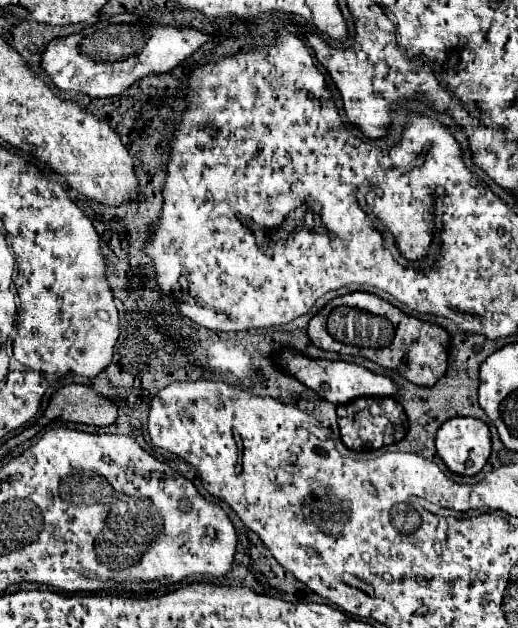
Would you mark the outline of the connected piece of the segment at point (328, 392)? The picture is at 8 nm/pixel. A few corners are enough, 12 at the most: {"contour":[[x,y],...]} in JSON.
{"contour":[[294,349],[276,363],[322,399],[398,397],[398,385],[362,365],[308,359]]}

